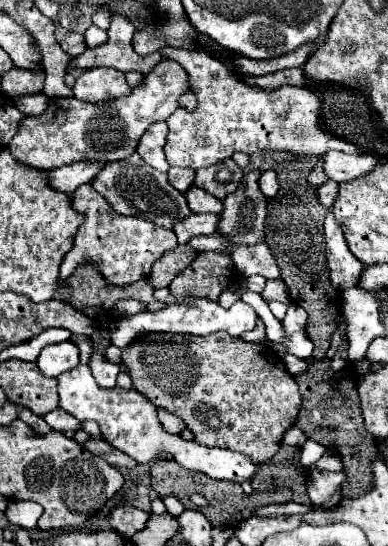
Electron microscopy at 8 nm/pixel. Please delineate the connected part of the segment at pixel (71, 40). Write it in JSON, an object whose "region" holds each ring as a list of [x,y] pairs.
{"region":[[[71,31],[71,33],[65,35],[61,47],[63,47],[63,51],[69,53],[71,57],[79,57],[79,55],[87,49],[87,43],[85,43],[85,37],[83,37],[81,33],[73,33],[73,31]]]}

